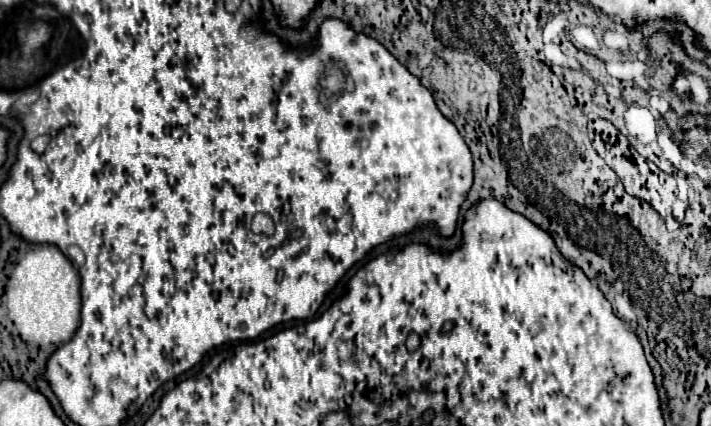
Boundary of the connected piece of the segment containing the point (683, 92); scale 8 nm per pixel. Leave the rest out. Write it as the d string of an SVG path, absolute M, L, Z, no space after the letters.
M679 72L675 84L673 84L673 92L679 94L679 96L689 96L689 76L685 72Z

